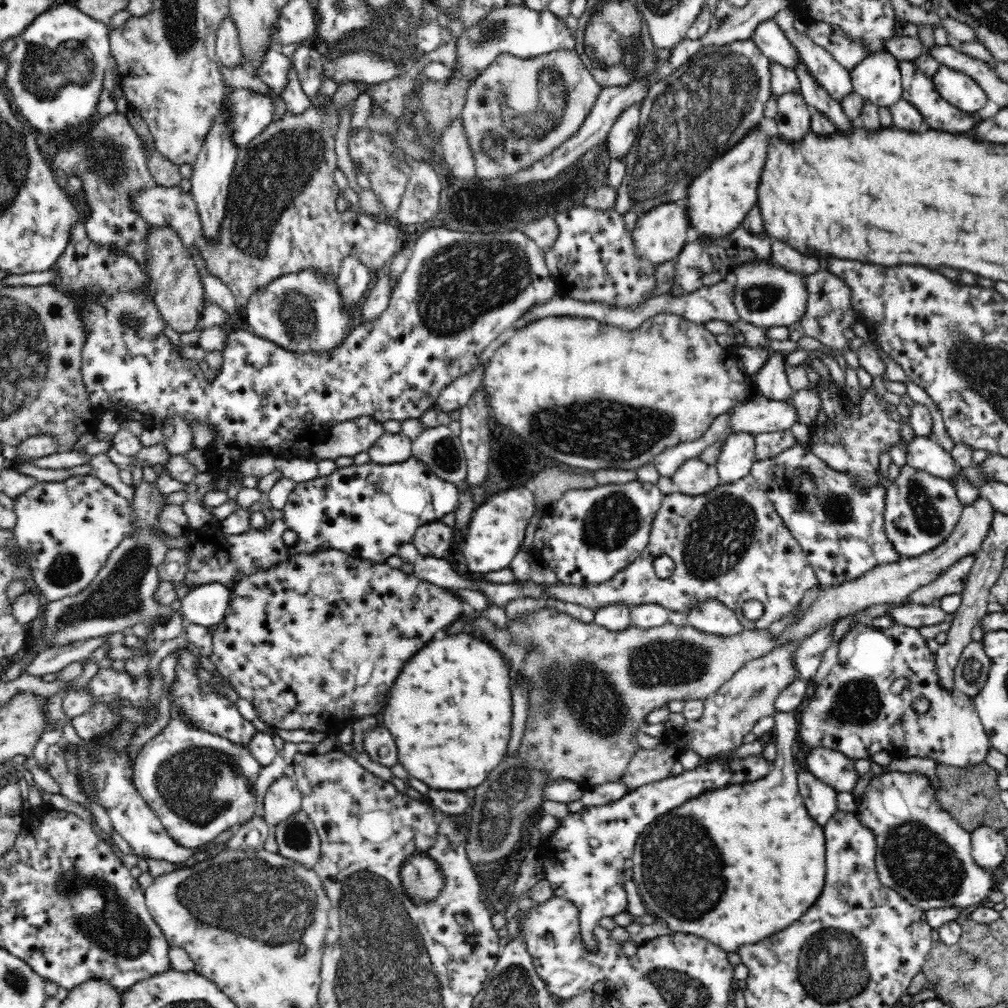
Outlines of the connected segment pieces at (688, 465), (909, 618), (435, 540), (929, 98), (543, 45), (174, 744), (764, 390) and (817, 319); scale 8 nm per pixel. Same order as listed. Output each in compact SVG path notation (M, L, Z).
M701 459L686 460L671 476L678 487L678 493L700 496L721 484L716 465L708 465Z
M937 604L929 606L908 605L891 611L890 616L897 620L898 624L920 628L921 626L934 626L934 624L952 624L954 614L944 612Z
M434 521L418 528L413 538L414 547L424 557L443 558L448 552L454 529L442 521Z
M914 61L900 63L903 96L924 116L926 127L942 132L966 132L982 122L980 112L964 112L942 99L932 85L932 78L918 73Z
M523 6L494 8L484 20L480 20L456 42L458 49L458 71L454 74L459 80L474 81L502 53L514 54L522 58L550 55L559 50L575 49L576 39L568 24L553 12L536 12Z
M177 678L167 688L170 720L133 760L133 779L170 838L182 848L198 849L220 832L244 824L256 812L254 783L263 766L244 745L194 729L183 720L173 694Z
M774 351L766 357L764 364L757 368L757 371L750 376L753 383L753 389L757 390L759 394L762 394L770 399L782 400L784 402L791 402L786 400L786 396L793 390L788 385L788 377L786 375L786 363L785 356L780 351Z
M817 269L816 272L805 275L803 281L807 292L807 307L804 314L799 318L800 326L804 331L803 336L810 336L821 344L840 352L850 368L858 369L858 357L854 351L848 348L848 340L842 334L856 319L850 306L851 292L849 286L823 269Z

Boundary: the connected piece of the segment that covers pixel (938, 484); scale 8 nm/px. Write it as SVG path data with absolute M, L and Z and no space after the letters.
M907 464L899 468L899 473L885 488L885 529L896 551L902 558L914 558L934 550L952 534L956 528L963 506L958 502L955 488L946 480L932 476L930 473Z

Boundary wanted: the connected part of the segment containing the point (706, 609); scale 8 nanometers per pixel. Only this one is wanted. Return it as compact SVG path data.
M702 600L696 606L692 606L687 610L687 622L700 631L722 636L743 629L735 612L718 600Z

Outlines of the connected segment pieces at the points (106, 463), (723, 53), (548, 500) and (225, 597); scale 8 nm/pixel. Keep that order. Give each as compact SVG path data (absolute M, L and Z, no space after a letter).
M107 454L92 455L89 464L89 475L97 477L100 481L109 485L118 495L125 498L128 503L133 504L135 499L134 489L126 485L120 479L120 468L115 464Z
M751 37L745 39L733 40L728 44L720 44L717 46L709 46L706 44L704 48L698 49L698 52L688 60L686 64L682 64L680 67L676 67L676 70L672 74L668 74L666 78L656 82L652 85L644 97L636 106L640 108L640 122L639 122L639 137L632 145L630 152L624 158L625 173L621 186L617 189L616 199L611 206L614 212L621 214L628 214L628 212L634 212L638 217L641 217L644 213L660 206L660 204L677 204L678 206L685 206L686 192L690 187L690 184L697 178L697 176L712 164L715 159L720 158L723 154L726 154L730 148L736 146L742 138L746 138L748 134L756 132L759 123L764 118L765 104L771 99L770 95L770 60L764 56L762 51L754 45L754 41Z
M546 467L534 478L534 504L537 512L544 514L554 509L557 501L570 489L590 489L597 482L592 475L564 472L558 467Z
M214 582L197 587L181 600L182 613L187 622L210 627L217 625L230 606L231 590Z

